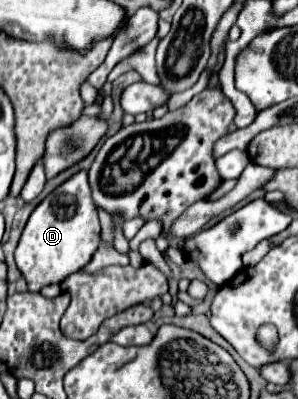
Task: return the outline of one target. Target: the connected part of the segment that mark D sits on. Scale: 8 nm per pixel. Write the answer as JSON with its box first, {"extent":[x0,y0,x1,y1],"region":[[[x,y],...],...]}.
{"extent":[16,171,100,291],"region":[[[78,171],[60,187],[56,187],[30,215],[20,243],[16,247],[16,265],[28,281],[30,291],[44,285],[62,283],[70,273],[80,271],[100,245],[100,219],[92,203],[86,171]]]}

